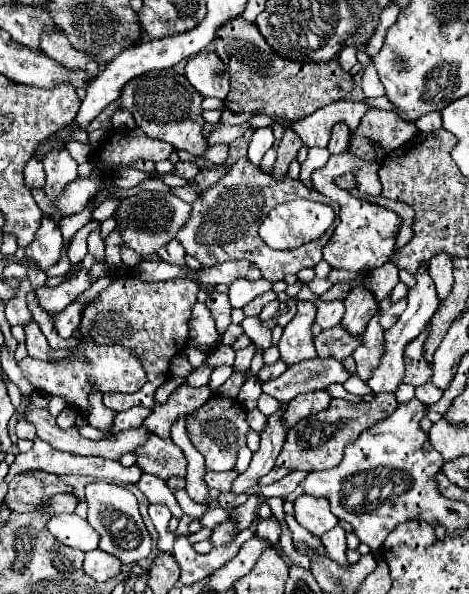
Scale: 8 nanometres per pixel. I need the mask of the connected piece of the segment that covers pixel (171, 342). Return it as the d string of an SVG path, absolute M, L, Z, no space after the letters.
M125 271L111 287L101 291L97 305L89 305L89 309L85 309L79 329L99 345L123 345L131 349L147 373L147 383L141 391L121 399L117 399L117 395L103 397L107 407L115 411L127 411L133 405L153 407L155 389L169 375L169 359L187 347L187 323L191 307L197 301L197 291L199 285L193 281L171 279L163 283L145 283L133 271Z

